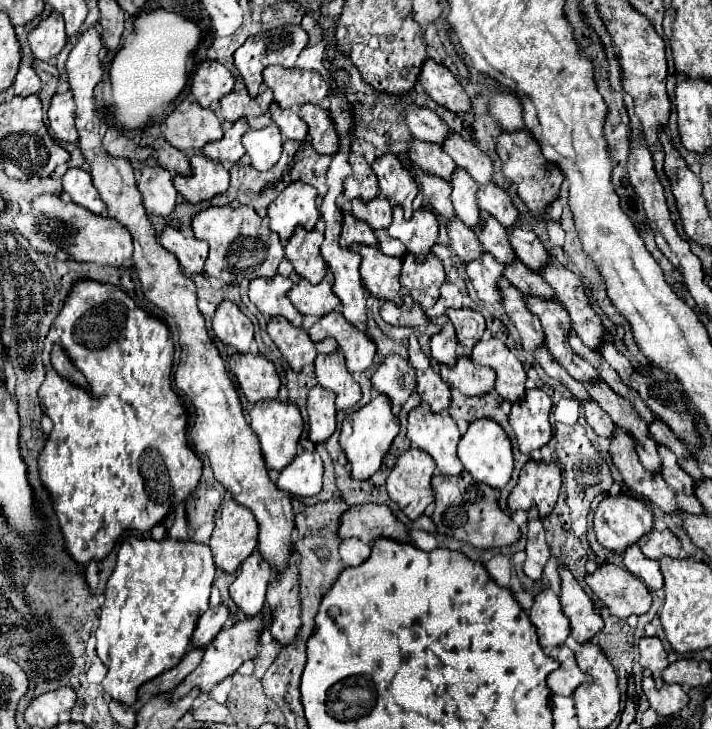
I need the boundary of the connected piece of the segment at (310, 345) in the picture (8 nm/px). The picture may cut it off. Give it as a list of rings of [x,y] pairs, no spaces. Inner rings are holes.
[[[275,316],[271,318],[267,332],[295,372],[301,372],[305,366],[313,364],[317,346],[315,342],[311,342],[309,334],[303,328],[289,324],[289,320],[285,320],[283,316]]]

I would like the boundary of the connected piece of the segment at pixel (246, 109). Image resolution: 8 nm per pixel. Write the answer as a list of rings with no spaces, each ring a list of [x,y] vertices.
[[[269,88],[259,92],[259,96],[255,96],[255,98],[251,98],[247,94],[247,90],[229,92],[225,98],[221,98],[221,114],[229,122],[247,118],[249,126],[253,130],[259,130],[273,122],[269,116],[271,102],[273,102],[273,92],[269,92]]]

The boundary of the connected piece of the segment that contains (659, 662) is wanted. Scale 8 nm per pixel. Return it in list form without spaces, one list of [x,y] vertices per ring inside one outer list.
[[[643,636],[639,640],[639,664],[651,672],[651,676],[657,682],[657,688],[661,688],[663,686],[661,672],[669,666],[669,662],[667,662],[667,652],[659,638]]]

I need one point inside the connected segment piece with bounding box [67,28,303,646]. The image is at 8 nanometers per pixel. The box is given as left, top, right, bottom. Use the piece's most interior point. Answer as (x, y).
(220, 432)

